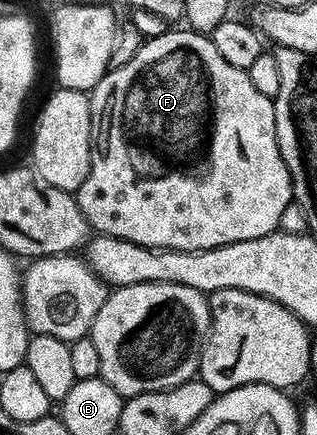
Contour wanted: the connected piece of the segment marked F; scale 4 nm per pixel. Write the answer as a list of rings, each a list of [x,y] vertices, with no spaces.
[[[180,28],[165,29],[162,36],[141,41],[136,54],[130,55],[121,66],[113,65],[90,91],[88,107],[92,121],[92,163],[86,180],[75,191],[76,203],[82,208],[89,227],[97,235],[126,240],[130,244],[142,244],[155,250],[209,250],[271,234],[279,227],[282,212],[286,212],[286,208],[294,202],[292,177],[282,160],[276,139],[273,99],[254,88],[247,70],[226,64],[222,52],[214,48],[207,33],[191,28],[176,29]]]

